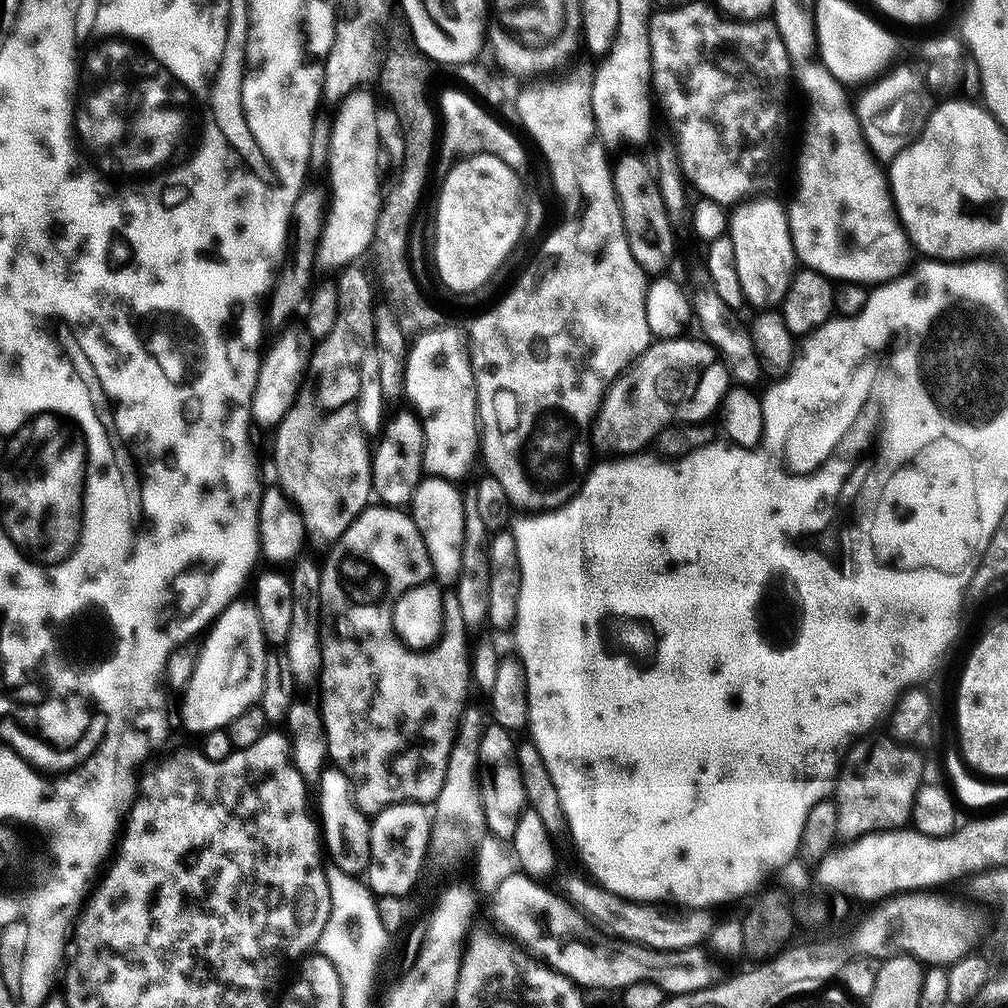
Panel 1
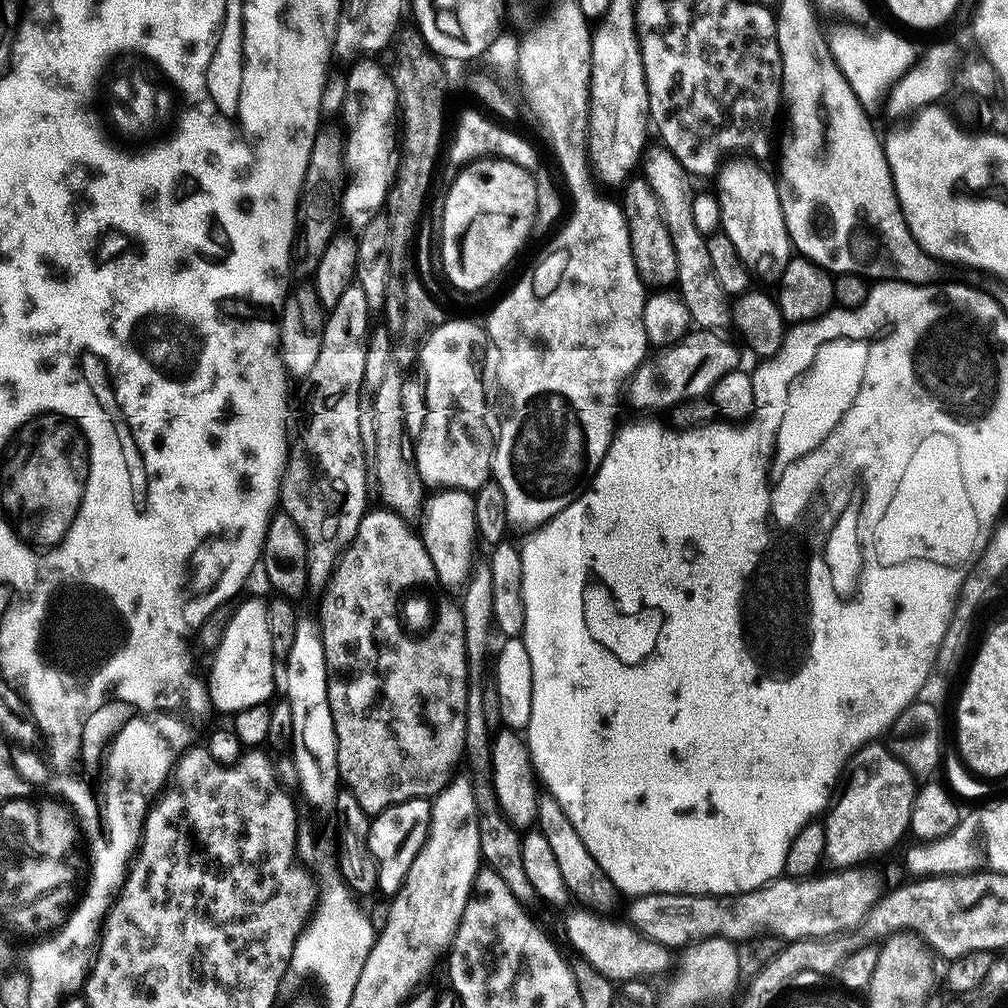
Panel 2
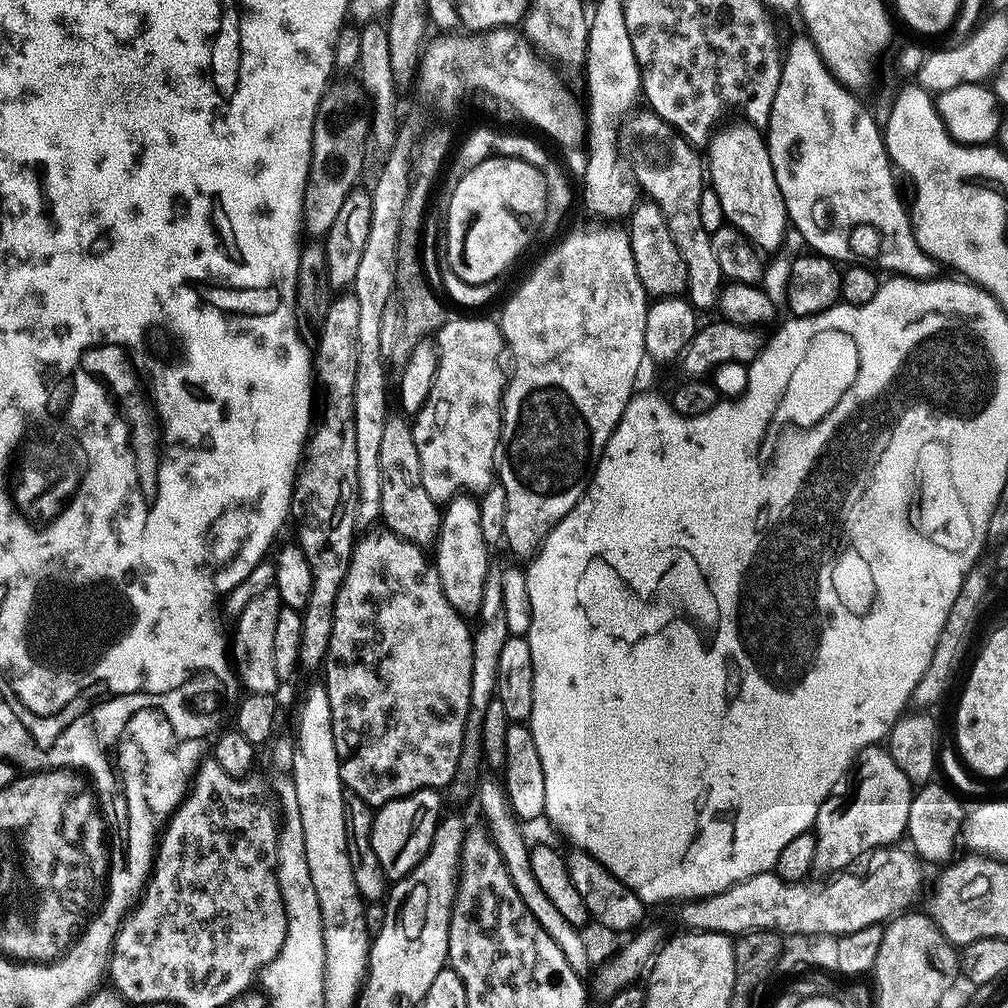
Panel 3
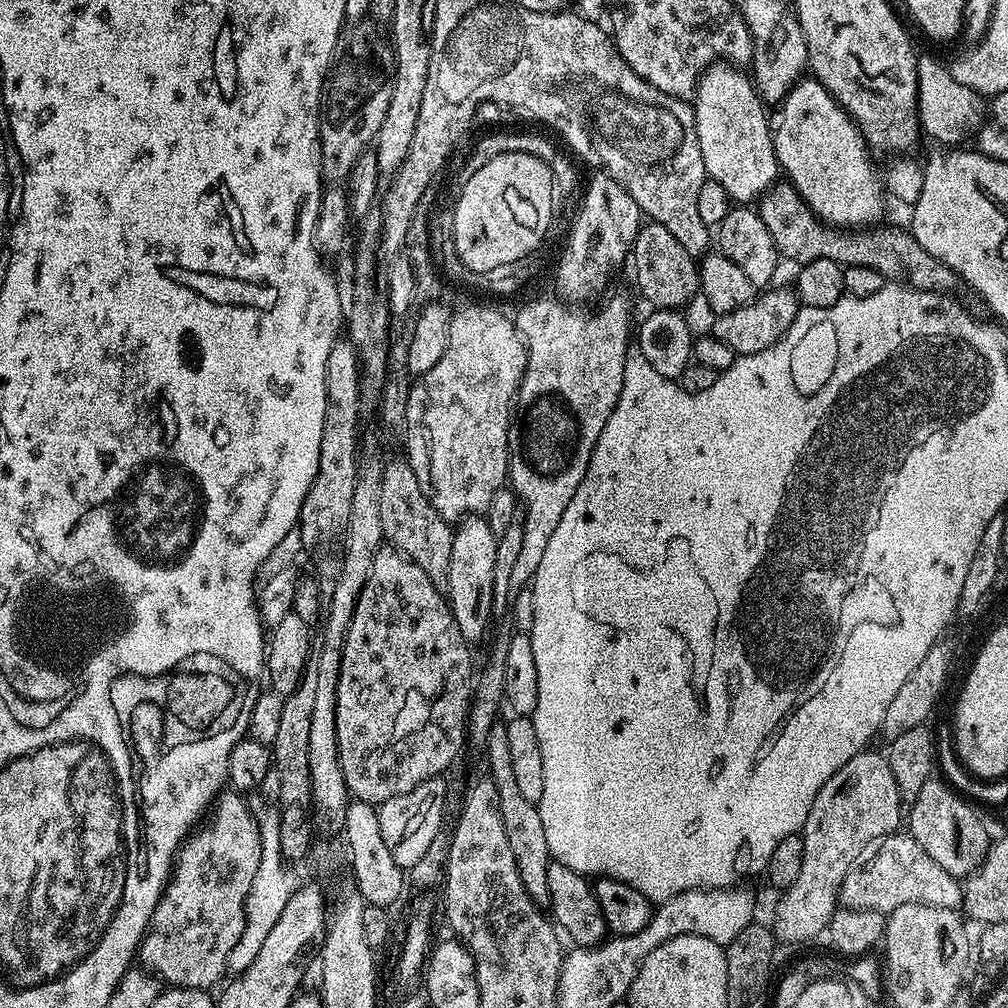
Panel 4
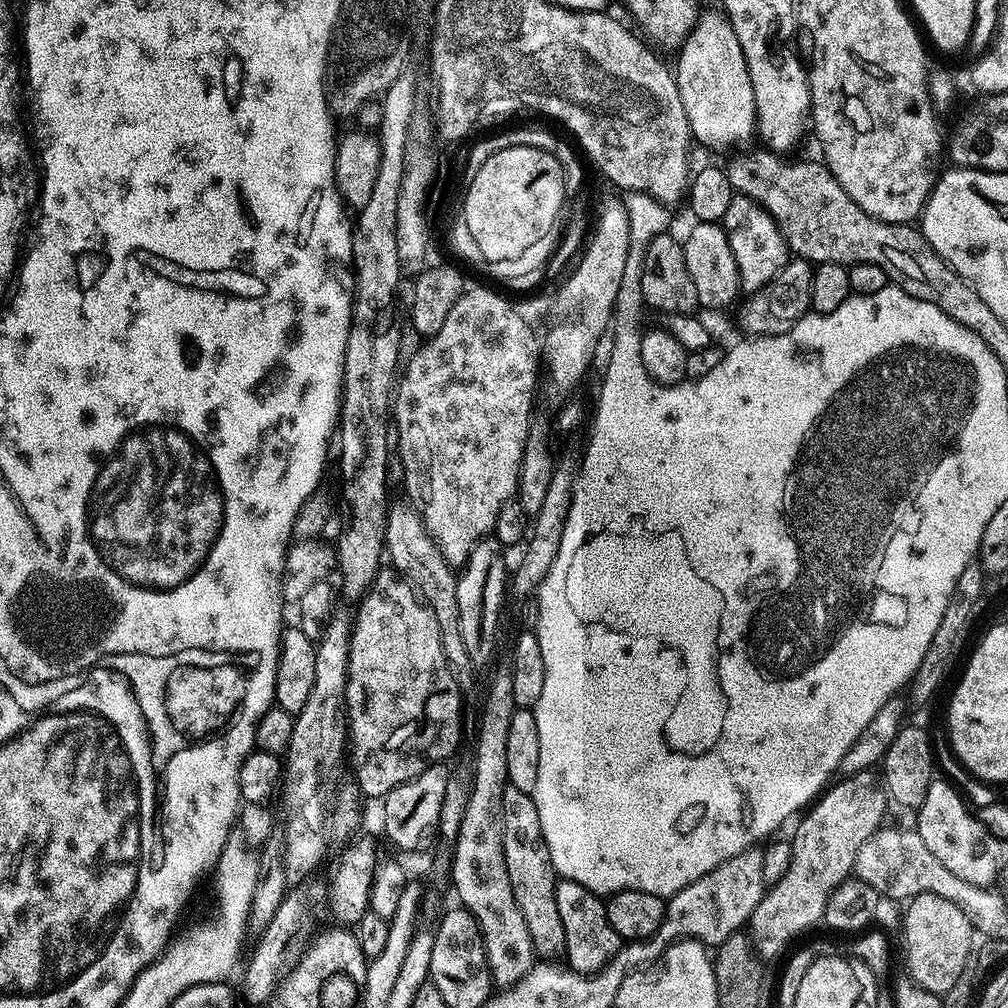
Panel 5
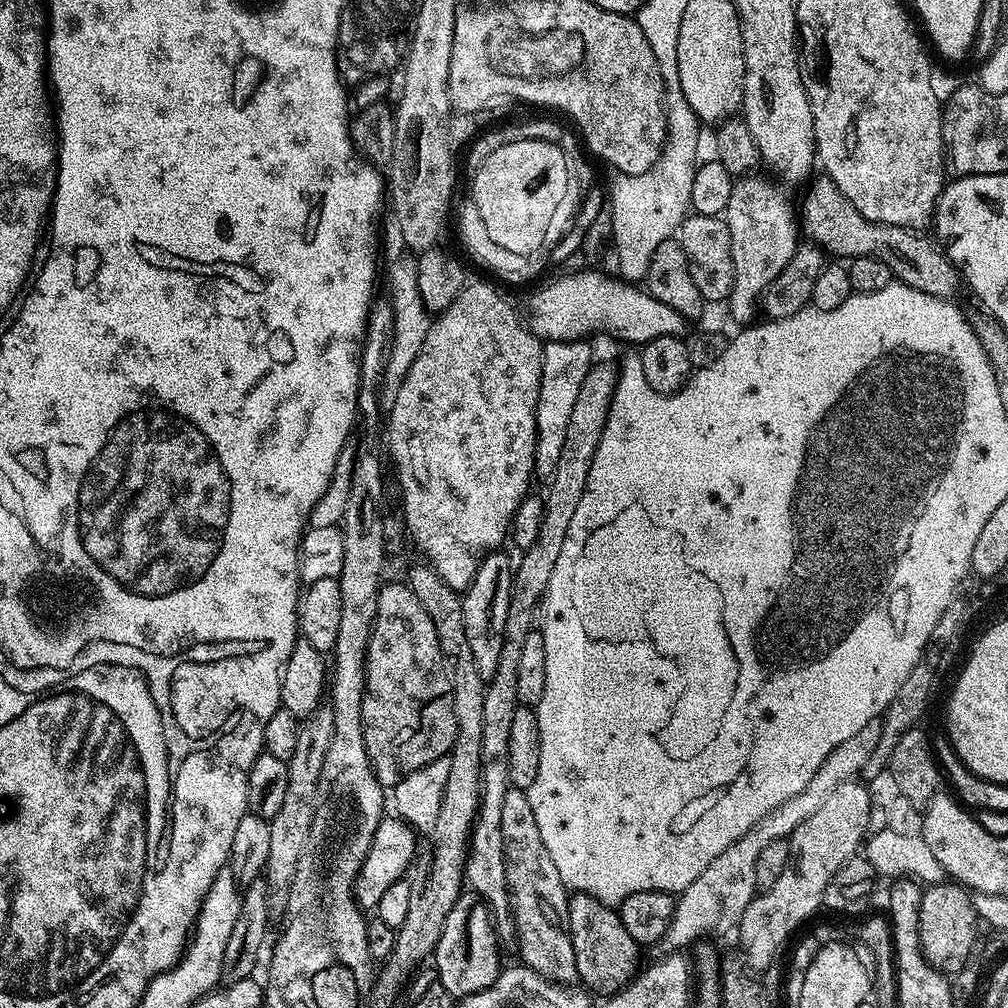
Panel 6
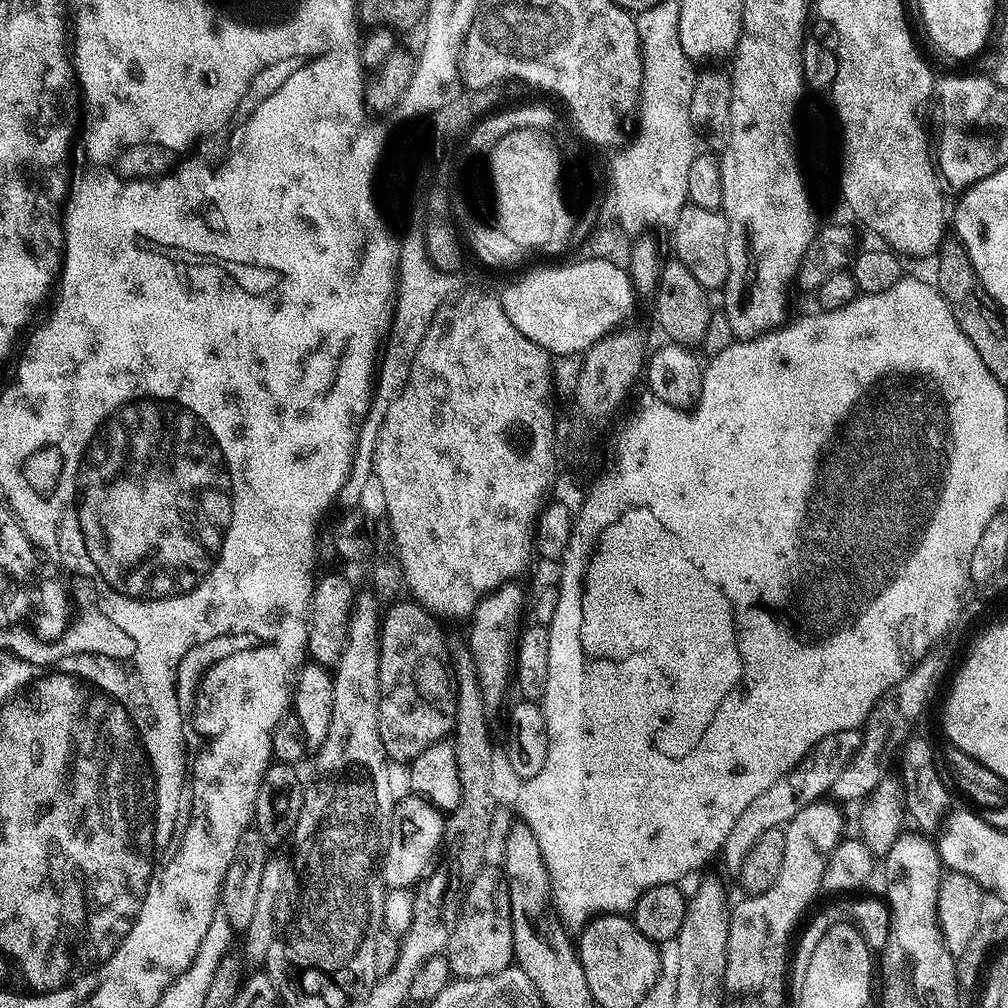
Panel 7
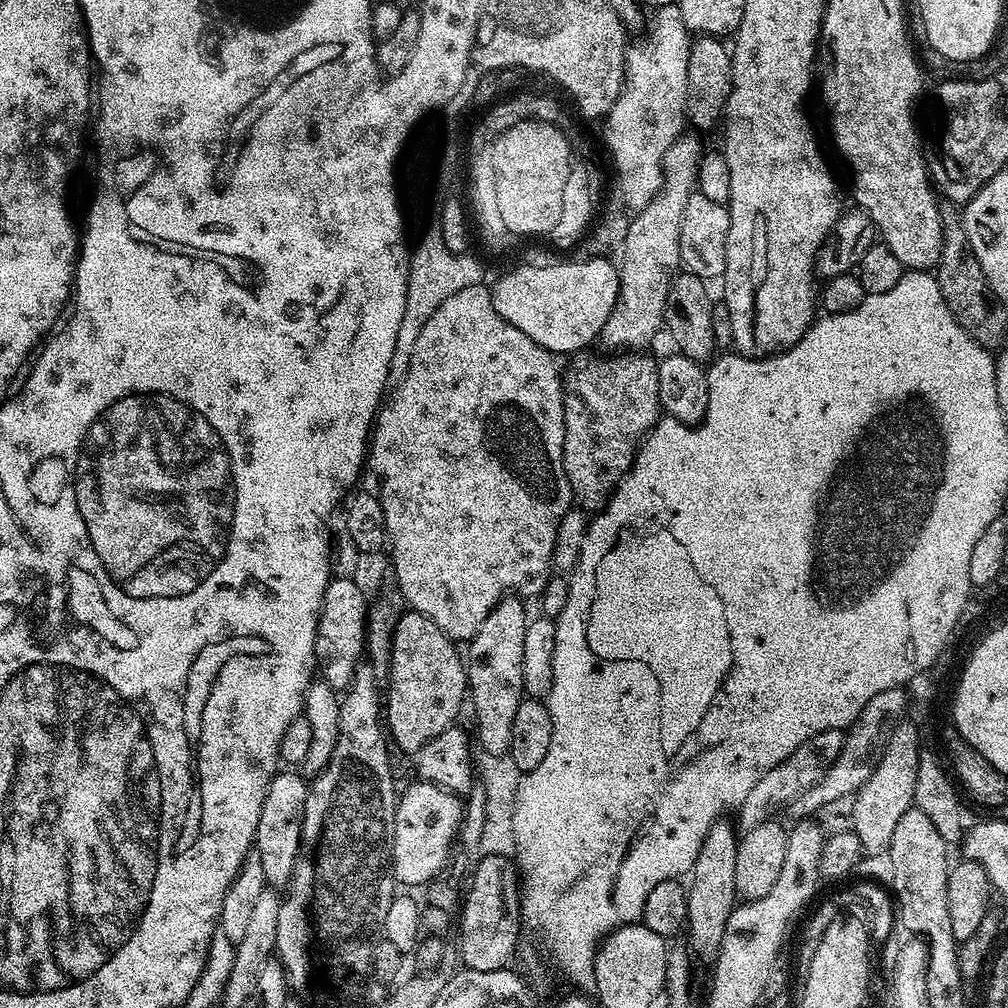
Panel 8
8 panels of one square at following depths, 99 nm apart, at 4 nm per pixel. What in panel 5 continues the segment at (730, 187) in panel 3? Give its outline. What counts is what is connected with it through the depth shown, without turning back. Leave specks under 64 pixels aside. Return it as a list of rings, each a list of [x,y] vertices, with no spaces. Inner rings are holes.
[[[707,11],[688,36],[687,42],[678,50],[674,75],[682,106],[686,110],[686,118],[690,122],[693,141],[699,147],[701,144],[702,147],[713,148],[716,152],[728,152],[731,148],[742,147],[751,136],[757,135],[756,103],[754,86],[750,82],[750,70],[746,66],[746,54],[742,54],[742,42],[738,42],[738,34],[734,34],[728,17],[716,12]]]

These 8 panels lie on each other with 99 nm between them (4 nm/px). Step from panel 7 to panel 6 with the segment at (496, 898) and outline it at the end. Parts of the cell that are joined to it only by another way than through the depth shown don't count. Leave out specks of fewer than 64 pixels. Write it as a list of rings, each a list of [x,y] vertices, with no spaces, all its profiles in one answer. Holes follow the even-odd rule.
[[[475,894],[461,895],[459,902],[446,914],[442,938],[438,938],[434,953],[436,977],[446,986],[453,998],[473,996],[486,990],[502,971],[500,964],[501,941],[496,935],[496,925],[487,904]]]

